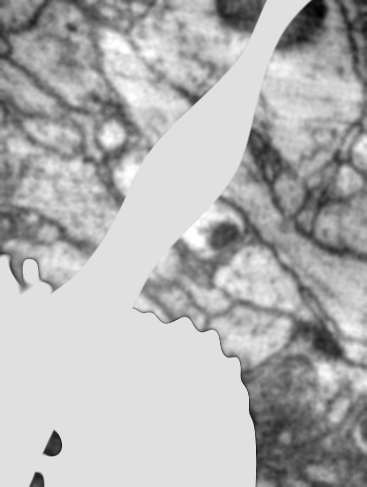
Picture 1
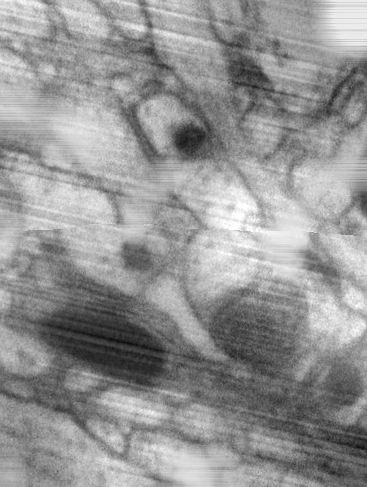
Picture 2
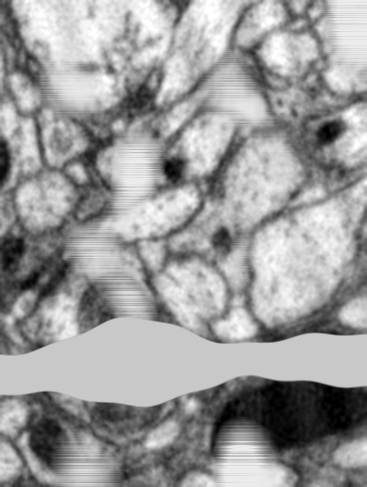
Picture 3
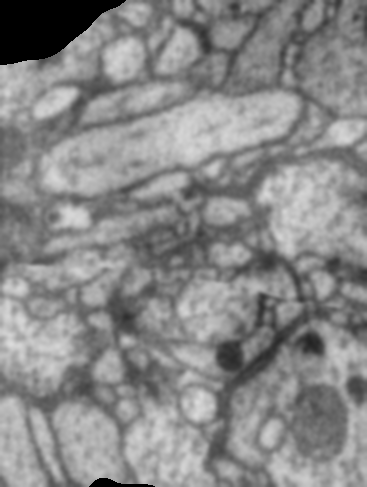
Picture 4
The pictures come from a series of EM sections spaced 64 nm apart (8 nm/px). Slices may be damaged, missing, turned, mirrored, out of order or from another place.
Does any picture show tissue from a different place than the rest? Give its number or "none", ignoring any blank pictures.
4

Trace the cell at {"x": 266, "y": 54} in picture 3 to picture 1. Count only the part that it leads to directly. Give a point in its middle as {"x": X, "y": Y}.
{"x": 25, "y": 93}

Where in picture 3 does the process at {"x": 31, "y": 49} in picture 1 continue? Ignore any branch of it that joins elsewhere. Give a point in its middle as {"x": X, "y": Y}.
{"x": 254, "y": 24}

